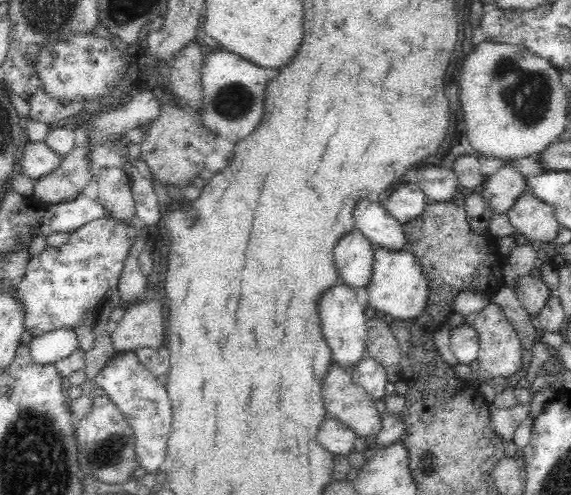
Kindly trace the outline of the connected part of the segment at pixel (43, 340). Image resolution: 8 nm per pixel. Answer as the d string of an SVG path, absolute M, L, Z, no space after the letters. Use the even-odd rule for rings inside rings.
M60 328L33 337L29 347L30 355L37 364L50 366L68 357L79 347L79 342L74 328Z

